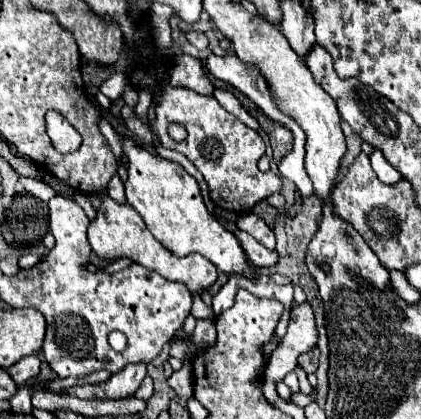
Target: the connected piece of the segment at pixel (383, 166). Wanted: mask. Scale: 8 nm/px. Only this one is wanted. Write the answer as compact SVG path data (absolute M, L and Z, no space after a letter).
M374 150L374 154L370 156L370 162L372 162L372 168L376 172L376 176L384 182L384 184L396 184L400 180L404 180L404 176L384 158L384 154L380 150Z

